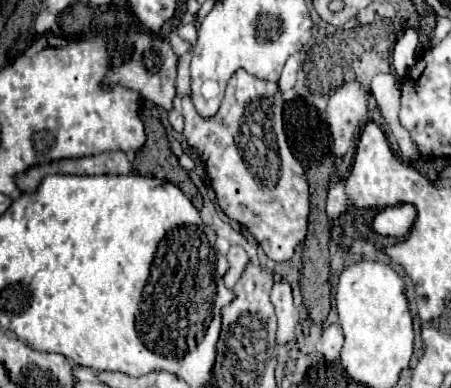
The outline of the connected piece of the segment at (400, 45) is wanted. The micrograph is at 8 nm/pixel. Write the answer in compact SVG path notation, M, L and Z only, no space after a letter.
M408 26L402 36L396 40L392 50L392 68L400 78L416 64L416 46L418 46L418 32L414 26Z

